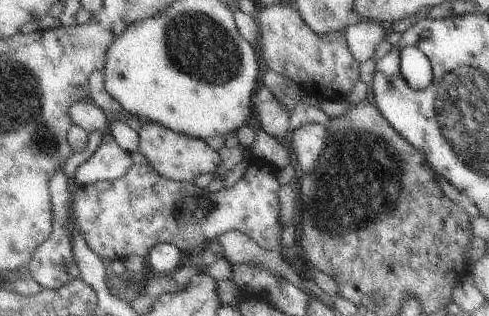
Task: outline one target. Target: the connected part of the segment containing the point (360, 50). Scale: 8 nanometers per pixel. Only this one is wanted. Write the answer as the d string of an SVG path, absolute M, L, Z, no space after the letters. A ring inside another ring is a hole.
M362 19L344 30L345 37L354 58L358 62L373 57L376 48L387 36L389 29L377 20Z

